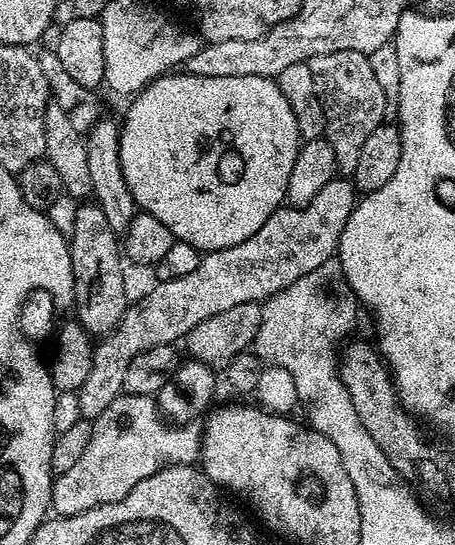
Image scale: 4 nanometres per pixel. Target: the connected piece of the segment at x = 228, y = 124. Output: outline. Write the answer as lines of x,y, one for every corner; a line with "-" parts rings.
168,71
148,83
140,93
134,94
132,101
135,102
128,107
127,118
122,118
119,130
119,166
136,206
163,223
172,232
175,240
189,243
203,253
237,247
237,243
245,243
249,235
261,231
261,223
265,223
265,219
269,219
269,215
273,215
286,202
289,174
292,173
293,163
297,160
301,138
297,131
297,115
293,115
293,107
289,107
289,101
285,99
285,95
281,95
278,80
261,75
206,77
186,71

